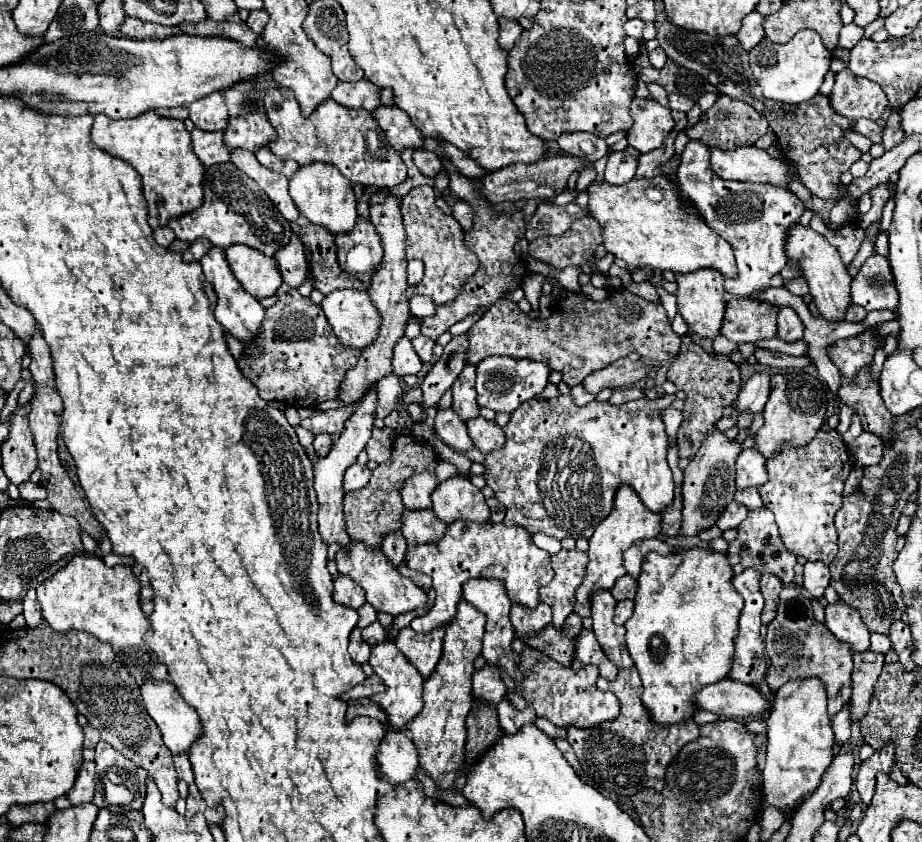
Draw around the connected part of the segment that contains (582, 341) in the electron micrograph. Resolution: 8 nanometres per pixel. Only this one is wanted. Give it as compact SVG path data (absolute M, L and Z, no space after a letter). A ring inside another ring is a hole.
M612 289L610 297L602 303L586 295L568 293L564 301L554 305L548 319L536 321L522 313L514 301L500 299L490 307L468 331L466 363L480 363L490 355L508 355L516 359L530 359L546 363L552 371L562 373L568 387L576 387L592 371L604 369L612 361L638 353L648 361L666 363L674 357L676 333L668 325L662 305L648 303L626 289Z

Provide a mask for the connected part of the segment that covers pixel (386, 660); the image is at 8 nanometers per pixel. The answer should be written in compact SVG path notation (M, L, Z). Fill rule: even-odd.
M386 639L384 643L372 645L372 655L368 663L372 665L374 673L386 683L386 691L374 695L372 699L386 709L388 721L394 729L404 729L406 723L422 711L422 681L424 681L422 675L418 673L418 669L414 669L414 665L398 651L394 641L390 639Z

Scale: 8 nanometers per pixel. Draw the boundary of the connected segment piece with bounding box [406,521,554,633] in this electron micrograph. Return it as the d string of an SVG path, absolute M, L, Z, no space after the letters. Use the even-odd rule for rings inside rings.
M456 521L452 523L442 541L436 545L418 545L408 547L406 565L418 569L432 577L432 587L436 591L434 607L424 615L412 619L410 627L416 633L430 633L436 627L446 627L456 613L456 603L462 599L462 585L470 579L502 579L506 595L512 603L522 603L524 607L536 607L540 603L538 589L548 585L554 577L550 555L538 549L532 543L532 537L522 527L506 527L502 523L470 523Z

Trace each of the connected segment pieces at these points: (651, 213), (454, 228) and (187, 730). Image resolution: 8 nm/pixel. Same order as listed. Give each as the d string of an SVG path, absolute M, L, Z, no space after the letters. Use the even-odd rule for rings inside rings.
M658 175L654 179L632 179L626 185L608 185L606 181L602 183L592 183L588 187L590 193L590 215L598 219L598 223L604 229L604 247L608 253L624 259L630 269L638 267L652 267L654 273L690 273L698 269L716 269L720 271L726 279L734 279L738 273L734 267L734 253L730 243L722 239L716 231L712 231L700 217L698 209L690 205L678 191L678 187L666 179L664 175Z
M428 185L414 187L402 199L402 219L406 229L406 257L420 259L424 263L424 277L418 285L408 285L406 295L426 295L436 305L454 301L460 295L462 285L476 273L478 257L464 245L464 231L460 223L452 217L442 213L436 203L434 189Z
M148 679L142 685L142 699L146 705L148 715L156 721L164 745L170 749L172 755L180 755L180 753L190 753L190 747L194 747L194 743L198 743L198 737L202 737L202 723L198 719L198 713L194 711L194 707L190 707L180 693L176 691L176 687L170 681L156 681L156 679Z

